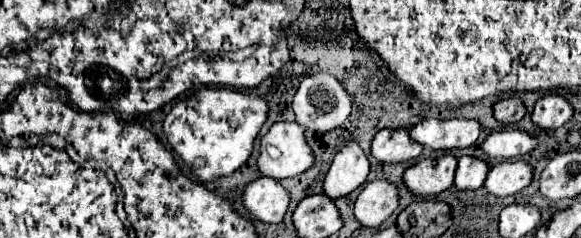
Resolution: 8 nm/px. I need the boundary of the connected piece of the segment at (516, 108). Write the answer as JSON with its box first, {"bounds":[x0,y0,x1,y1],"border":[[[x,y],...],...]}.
{"bounds":[494,100,526,126],"border":[[[498,100],[494,104],[494,118],[500,122],[500,124],[506,124],[506,126],[512,126],[516,122],[520,122],[520,118],[524,116],[526,108],[520,100]]]}

